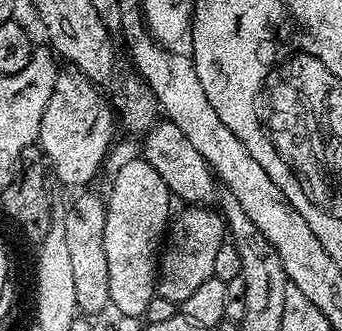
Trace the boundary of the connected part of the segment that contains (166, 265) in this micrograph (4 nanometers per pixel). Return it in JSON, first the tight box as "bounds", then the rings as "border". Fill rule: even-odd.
{"bounds":[156,206,226,306],"border":[[[188,206],[180,217],[171,221],[158,256],[158,275],[156,277],[156,295],[167,298],[179,306],[212,277],[214,257],[218,246],[226,242],[226,225],[223,215],[208,206]]]}

